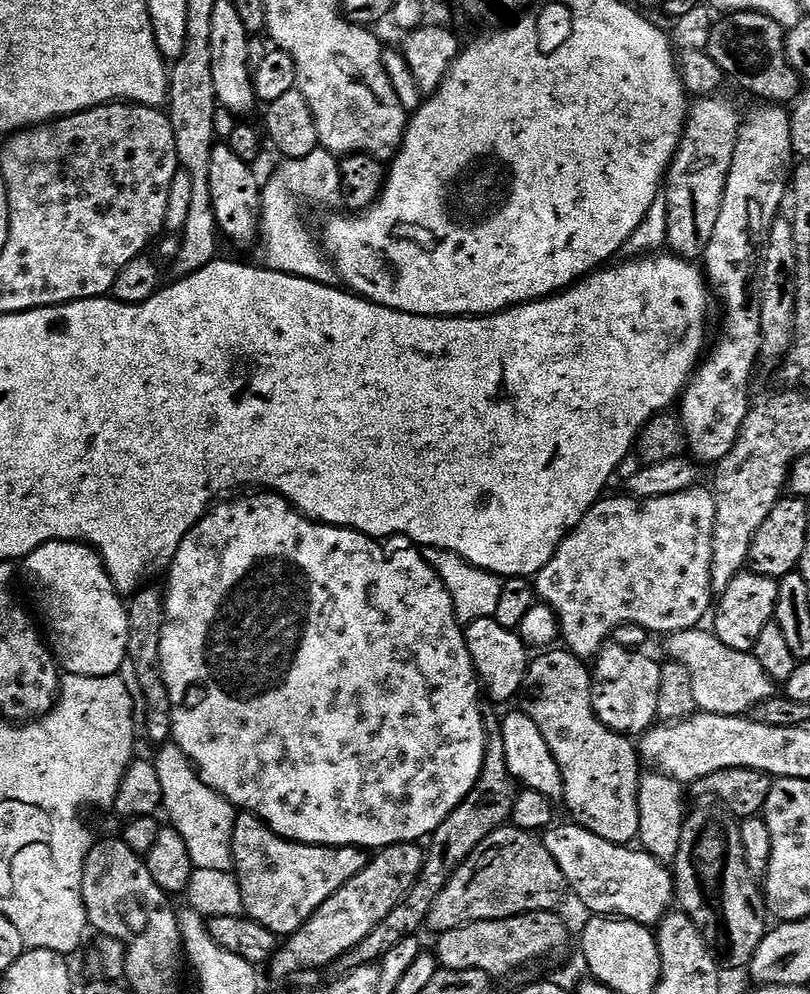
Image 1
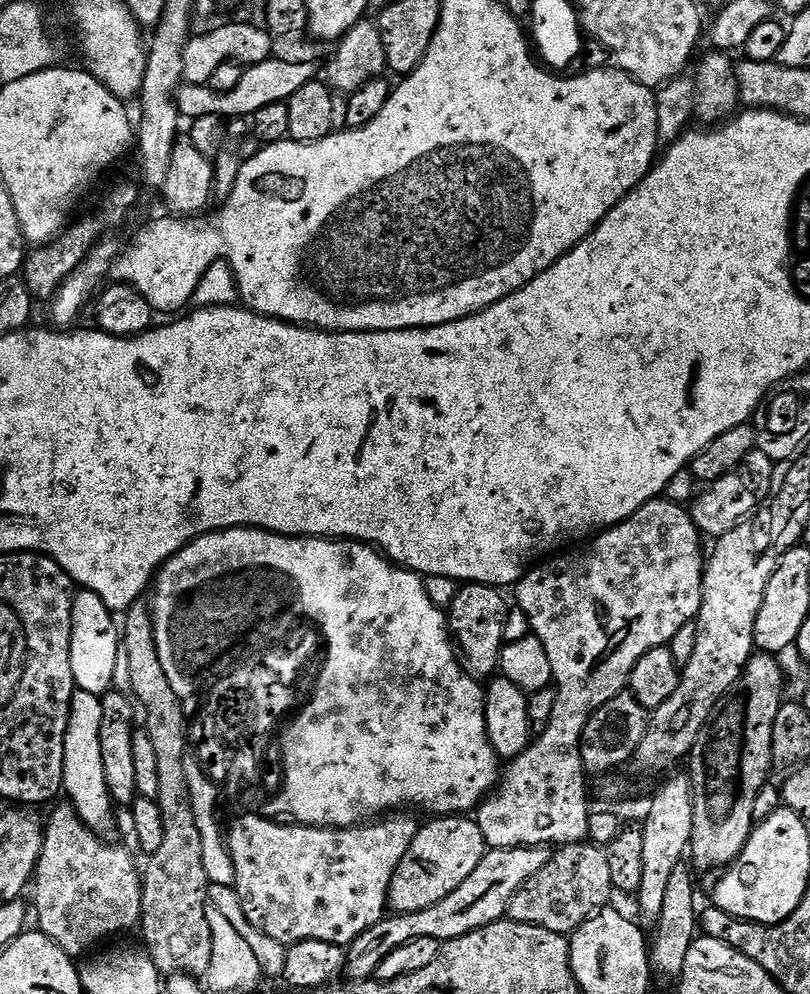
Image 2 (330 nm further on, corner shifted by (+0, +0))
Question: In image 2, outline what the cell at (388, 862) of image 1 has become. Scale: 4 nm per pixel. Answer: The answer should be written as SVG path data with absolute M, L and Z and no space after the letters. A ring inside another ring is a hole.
M471 815L438 816L429 821L417 831L410 850L406 850L406 858L402 858L390 882L388 906L393 913L426 910L442 902L442 898L454 894L454 890L474 874L478 862L482 862L490 850Z

